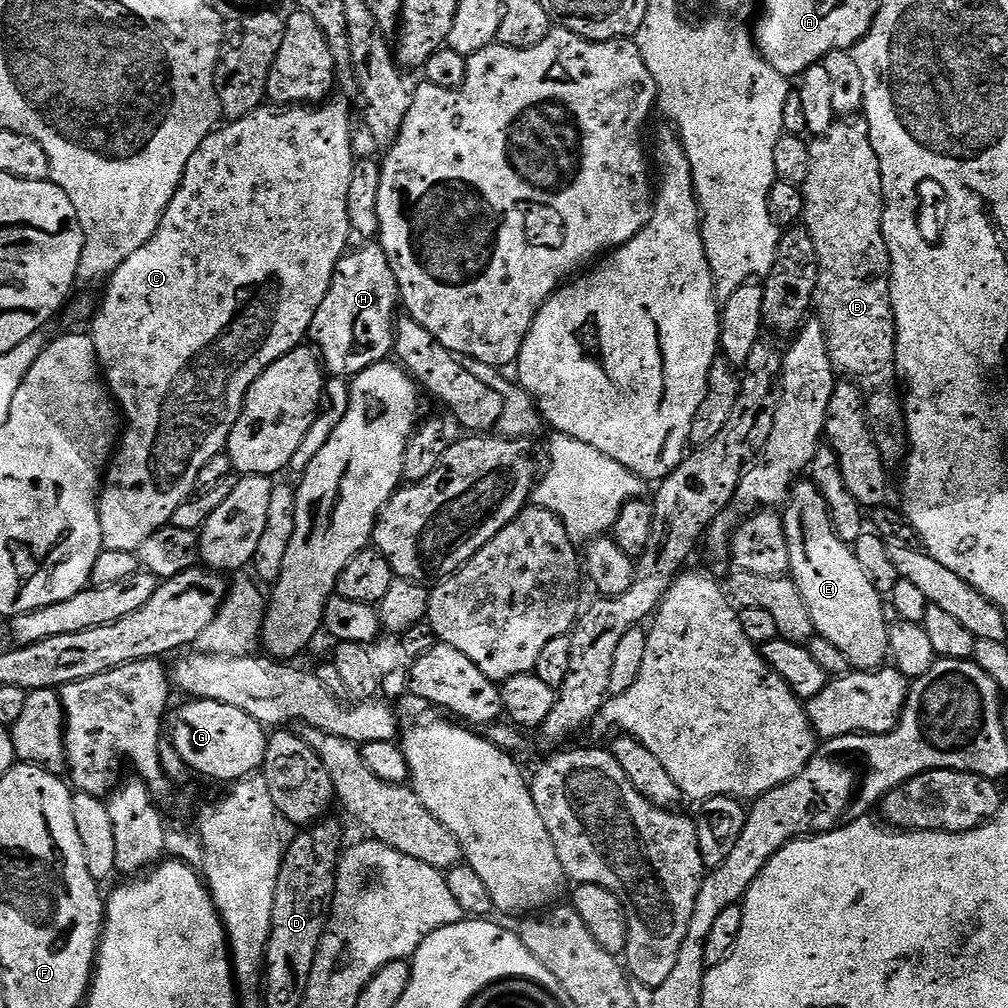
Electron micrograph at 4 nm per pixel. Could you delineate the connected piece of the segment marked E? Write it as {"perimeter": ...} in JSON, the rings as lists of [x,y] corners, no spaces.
{"perimeter":[[[797,482],[788,493],[786,503],[782,508],[786,546],[790,550],[790,578],[798,586],[802,598],[806,598],[806,606],[810,610],[810,618],[816,627],[816,636],[821,636],[827,642],[834,642],[842,654],[846,654],[849,665],[862,672],[871,672],[885,667],[889,659],[888,630],[890,620],[884,617],[886,604],[882,594],[874,590],[870,578],[866,578],[866,570],[858,566],[855,551],[838,538],[834,526],[830,522],[830,514],[822,494],[811,482]]]}

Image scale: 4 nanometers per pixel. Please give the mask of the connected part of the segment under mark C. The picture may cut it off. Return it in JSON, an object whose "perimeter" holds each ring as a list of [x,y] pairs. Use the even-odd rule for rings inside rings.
{"perimeter":[[[333,99],[331,102],[325,102],[319,106],[261,106],[254,109],[250,114],[246,114],[241,120],[234,120],[217,127],[204,139],[202,146],[198,146],[198,150],[194,150],[194,158],[190,158],[190,162],[186,166],[180,188],[174,194],[170,206],[166,206],[166,210],[160,219],[158,230],[150,238],[150,242],[146,242],[146,246],[142,246],[142,250],[134,250],[134,254],[130,254],[130,258],[126,258],[126,262],[122,262],[122,266],[118,266],[107,281],[107,284],[109,283],[108,293],[105,294],[104,301],[102,299],[99,301],[98,311],[90,324],[90,327],[92,327],[90,335],[96,347],[96,357],[100,359],[102,375],[118,405],[119,411],[122,413],[123,419],[126,421],[126,427],[123,429],[118,451],[113,455],[106,469],[106,475],[102,481],[102,491],[98,497],[104,548],[136,552],[142,546],[142,542],[146,542],[146,538],[150,538],[150,534],[154,534],[159,528],[165,528],[167,524],[172,522],[174,510],[178,510],[178,506],[182,506],[182,502],[193,495],[196,479],[202,470],[202,466],[206,466],[206,462],[210,462],[210,458],[214,458],[214,454],[227,449],[228,439],[234,430],[234,422],[238,422],[238,414],[242,410],[244,399],[250,390],[250,386],[254,386],[257,378],[275,360],[282,358],[293,348],[301,347],[302,341],[307,337],[308,327],[314,322],[314,314],[318,314],[318,308],[322,306],[322,298],[326,298],[326,294],[330,290],[330,282],[333,274],[336,273],[338,262],[350,248],[348,242],[348,235],[350,234],[348,195],[350,194],[350,178],[352,177],[352,165],[354,163],[354,155],[352,156],[352,112],[343,104],[343,102],[345,103],[343,99],[340,99],[341,101],[335,100]]]}

